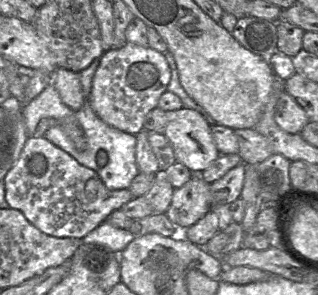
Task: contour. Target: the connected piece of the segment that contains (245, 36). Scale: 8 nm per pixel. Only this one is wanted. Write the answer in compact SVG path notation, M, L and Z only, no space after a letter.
M244 16L238 19L231 34L240 45L264 59L277 52L276 21Z

